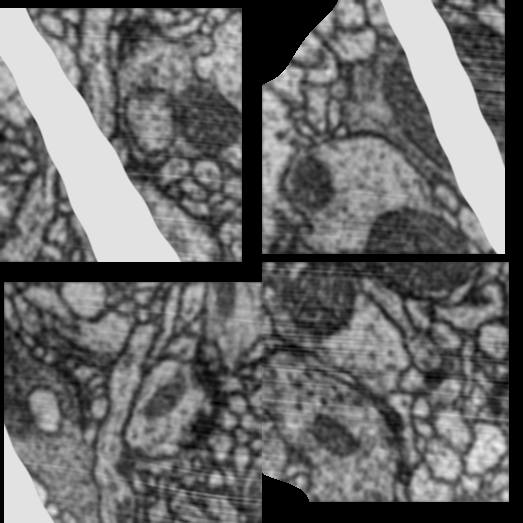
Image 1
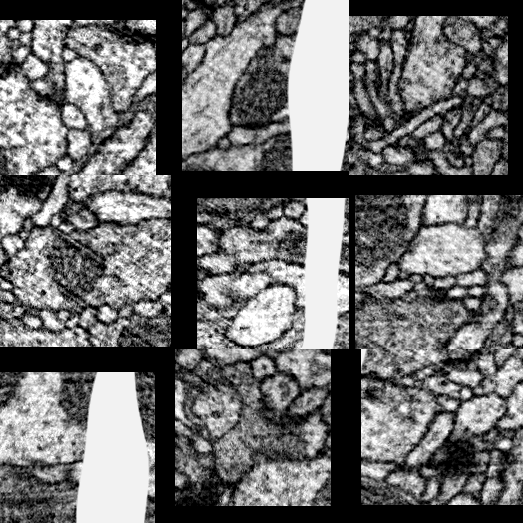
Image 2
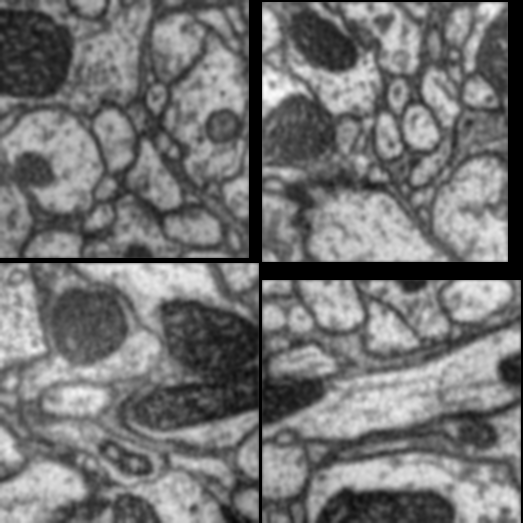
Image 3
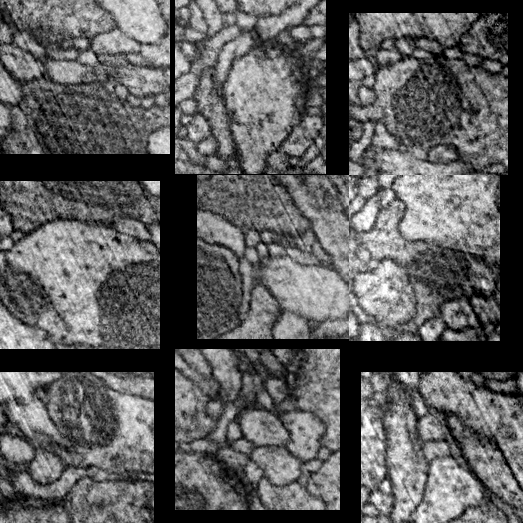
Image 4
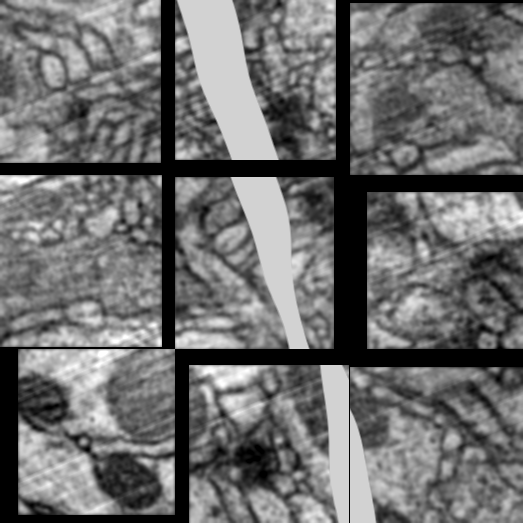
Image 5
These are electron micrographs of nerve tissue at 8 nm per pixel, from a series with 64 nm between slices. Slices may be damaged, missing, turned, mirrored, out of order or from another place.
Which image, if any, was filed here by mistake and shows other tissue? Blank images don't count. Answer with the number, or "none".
3

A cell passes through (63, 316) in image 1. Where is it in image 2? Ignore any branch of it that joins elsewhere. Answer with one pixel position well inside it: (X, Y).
(220, 290)

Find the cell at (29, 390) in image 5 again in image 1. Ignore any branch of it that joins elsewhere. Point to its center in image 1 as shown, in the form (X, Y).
(368, 204)

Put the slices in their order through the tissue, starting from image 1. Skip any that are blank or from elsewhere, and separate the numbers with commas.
1, 4, 2, 5

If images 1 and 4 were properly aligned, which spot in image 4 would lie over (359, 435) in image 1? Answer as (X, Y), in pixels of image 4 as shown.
(191, 487)

